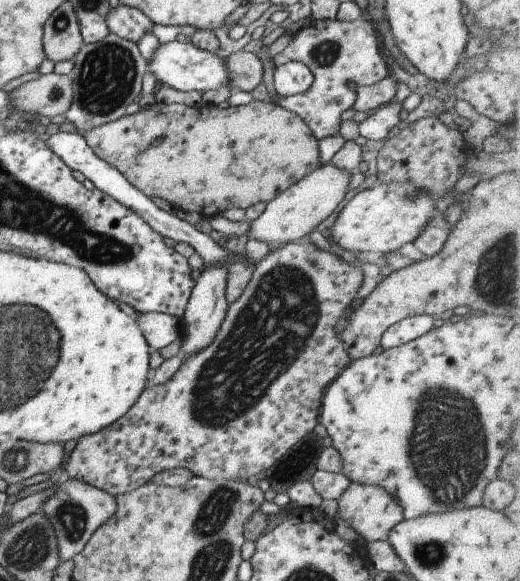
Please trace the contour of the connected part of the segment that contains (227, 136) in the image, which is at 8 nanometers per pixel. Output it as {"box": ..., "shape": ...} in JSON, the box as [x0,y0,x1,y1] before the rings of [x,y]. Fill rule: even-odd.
{"box":[84,101,319,218],"shape":[[[252,101],[248,105],[240,107],[228,107],[227,109],[219,109],[214,105],[193,105],[188,107],[187,105],[180,104],[167,104],[167,103],[155,103],[150,107],[143,107],[137,113],[133,115],[125,115],[120,119],[115,119],[110,123],[99,125],[94,129],[89,129],[85,133],[84,139],[86,140],[89,148],[101,161],[113,165],[119,173],[125,176],[125,179],[132,183],[139,191],[142,191],[149,197],[161,197],[171,203],[171,205],[177,210],[183,210],[184,212],[195,212],[203,215],[205,218],[210,218],[215,215],[223,213],[226,209],[241,208],[247,209],[252,205],[259,202],[270,202],[278,195],[281,195],[284,191],[287,191],[294,183],[297,183],[301,178],[304,178],[308,173],[313,173],[319,166],[319,149],[318,141],[313,136],[311,129],[303,122],[303,119],[299,115],[293,114],[291,111],[284,109],[281,105],[276,103],[266,103],[263,101]]]}

